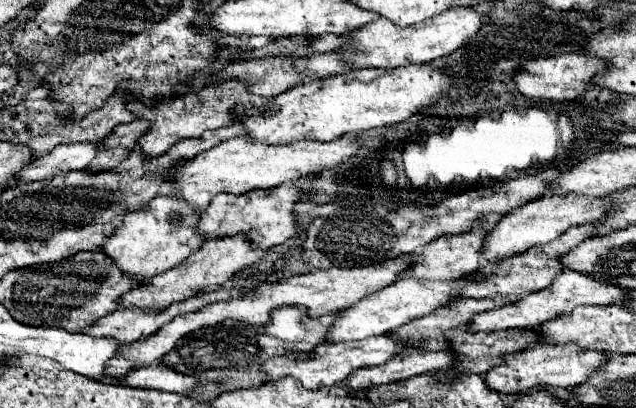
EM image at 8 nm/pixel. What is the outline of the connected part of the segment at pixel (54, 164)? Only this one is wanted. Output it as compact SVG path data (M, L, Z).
M73 143L73 145L57 145L49 155L33 159L21 175L17 175L19 183L33 183L53 179L57 175L65 175L75 169L85 169L89 161L97 155L99 143Z

